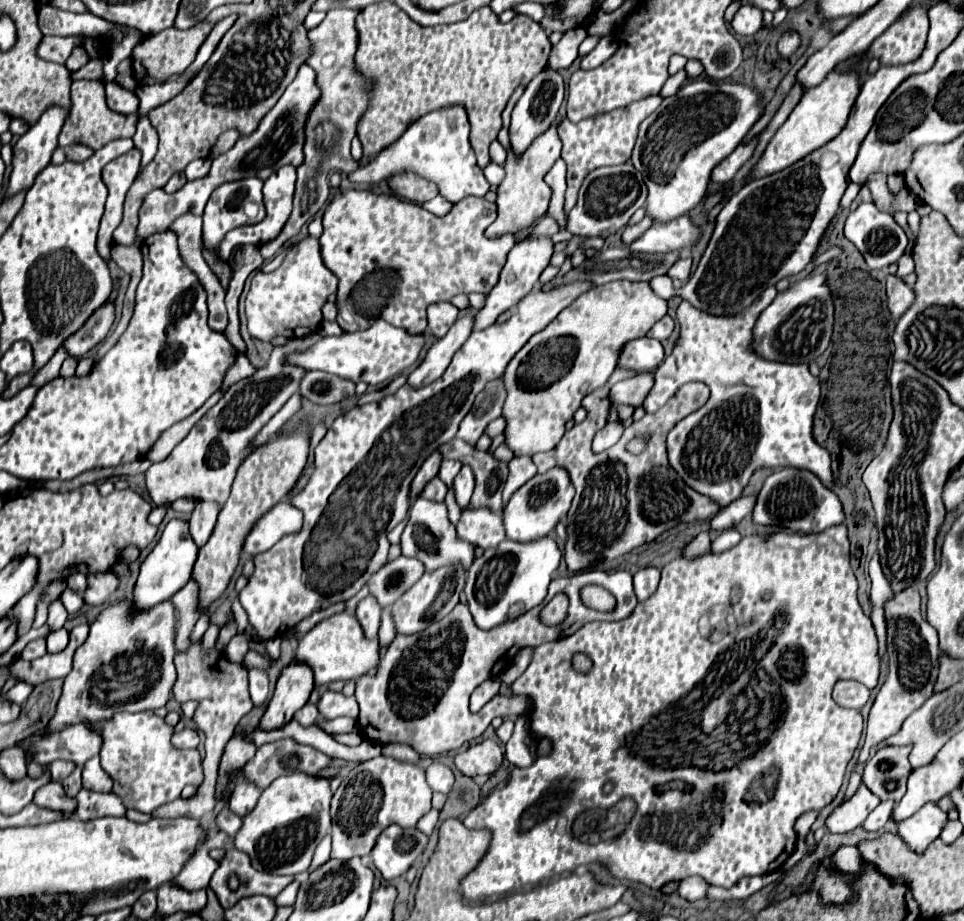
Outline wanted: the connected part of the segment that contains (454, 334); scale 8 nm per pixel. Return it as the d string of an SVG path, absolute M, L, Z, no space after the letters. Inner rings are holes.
M469 310L469 314L457 318L455 324L449 328L449 332L427 350L423 362L409 374L409 384L413 388L421 388L437 380L447 370L453 354L465 344L465 340L473 330L473 316L475 310Z

